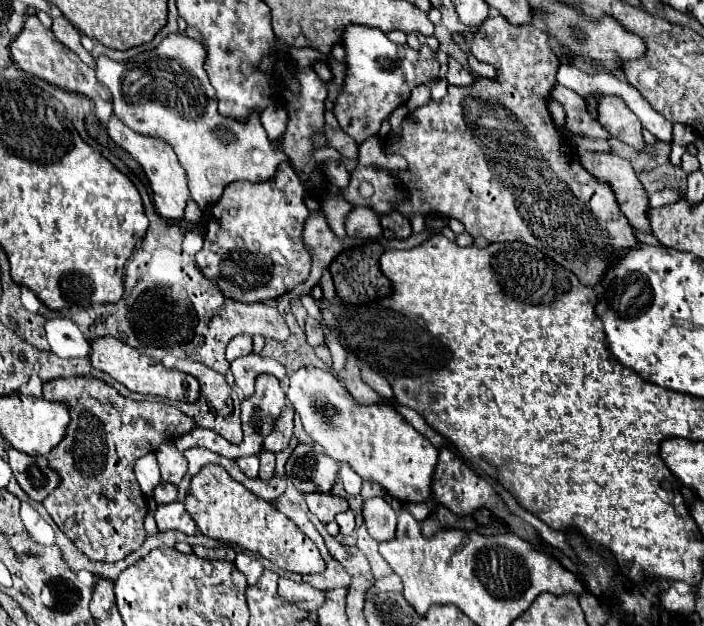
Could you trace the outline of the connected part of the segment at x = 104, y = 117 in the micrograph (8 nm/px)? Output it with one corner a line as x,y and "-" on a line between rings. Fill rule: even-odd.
29,15
25,19
21,33
11,43
11,55
13,61
19,65
19,69
23,69
25,73
35,75
39,79
47,79
47,83
55,83
55,87
63,91
81,93
89,97
95,106
95,115
102,123
107,123
113,115
111,94
102,83
97,81
95,71
89,65
81,63
81,59
73,51
69,51
63,43
59,43
53,31
43,27
35,15

